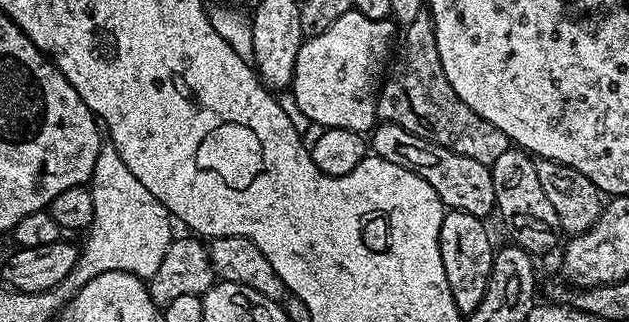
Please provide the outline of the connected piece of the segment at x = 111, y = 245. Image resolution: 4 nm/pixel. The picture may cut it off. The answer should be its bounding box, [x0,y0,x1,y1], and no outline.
[79,143,175,279]

